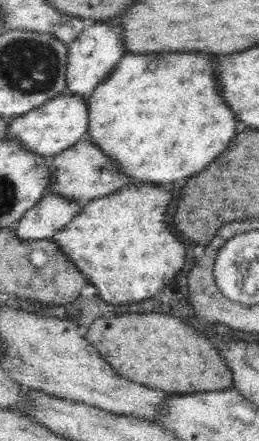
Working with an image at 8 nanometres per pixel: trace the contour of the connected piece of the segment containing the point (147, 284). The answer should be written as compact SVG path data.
M135 182L86 203L72 222L52 236L53 240L90 278L108 304L150 300L176 278L186 260L186 246L166 222L172 198L174 194L162 186Z

